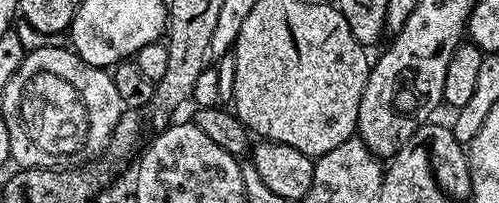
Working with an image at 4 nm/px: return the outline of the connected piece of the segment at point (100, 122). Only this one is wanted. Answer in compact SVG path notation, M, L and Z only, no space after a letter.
M66 45L52 51L44 51L40 55L29 50L23 56L23 65L20 70L31 75L40 69L44 69L44 73L56 73L56 77L64 77L72 86L77 87L78 94L84 97L88 109L89 154L91 157L101 156L124 118L124 108L113 74L105 67L88 65L88 61L84 61Z

